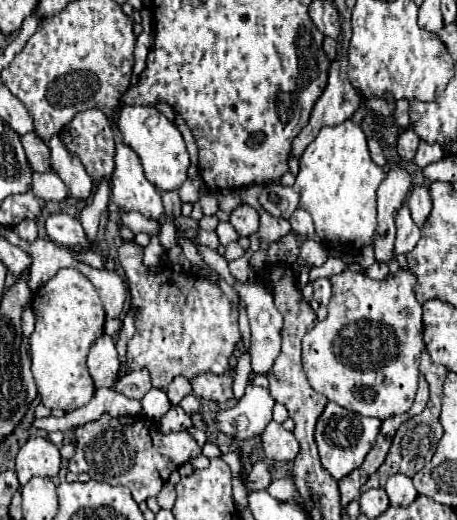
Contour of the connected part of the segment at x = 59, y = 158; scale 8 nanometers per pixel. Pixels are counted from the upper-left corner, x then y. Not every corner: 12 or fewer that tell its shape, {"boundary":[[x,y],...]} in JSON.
{"boundary":[[58,134],[48,140],[52,170],[70,196],[86,200],[92,178]]}

